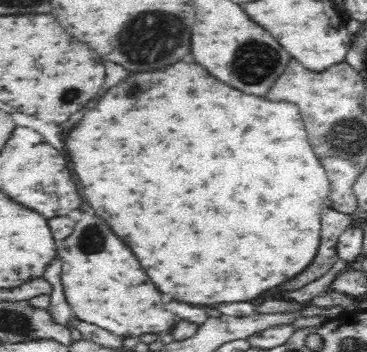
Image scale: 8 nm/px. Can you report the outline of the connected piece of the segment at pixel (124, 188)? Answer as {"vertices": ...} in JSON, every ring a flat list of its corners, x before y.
{"vertices":[[175,63,163,71,137,73,127,79,127,83,121,85,115,95,105,95,105,99,101,99,101,103,93,111,85,113,81,123,65,139,65,145,69,149,75,175,83,183,81,195,95,209,95,215,103,219,109,229,119,237,119,241,123,241,131,249,133,257,139,261,141,269,155,283,155,287,163,295,169,295,179,303,217,305,257,299,301,275,313,263,319,251,321,209,325,201,328,201,329,177,309,145,303,117,295,105,271,103,265,99,237,93,235,89,213,81,213,77,209,77,209,73,205,73,205,69,201,69,199,65]]}

